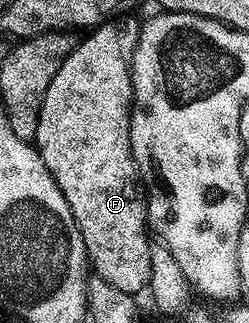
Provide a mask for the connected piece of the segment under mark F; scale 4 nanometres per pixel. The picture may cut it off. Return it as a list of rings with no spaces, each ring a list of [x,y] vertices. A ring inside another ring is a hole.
[[[123,16],[93,27],[83,37],[87,38],[75,45],[73,52],[64,60],[64,64],[60,64],[60,72],[56,72],[56,76],[52,76],[52,84],[48,84],[48,92],[44,92],[44,104],[40,108],[40,120],[36,128],[36,136],[33,139],[42,155],[44,164],[48,168],[48,172],[56,180],[64,200],[68,200],[68,208],[80,228],[80,236],[84,236],[86,256],[93,273],[99,278],[108,280],[108,284],[112,284],[112,288],[120,288],[120,292],[135,296],[141,295],[141,290],[143,293],[150,285],[150,243],[152,241],[151,235],[148,233],[146,198],[144,197],[143,187],[140,185],[138,165],[134,163],[134,153],[130,147],[130,107],[134,96],[134,89],[130,83],[130,57],[134,55],[134,49],[138,43],[139,29],[139,19],[134,19],[134,16]]]

